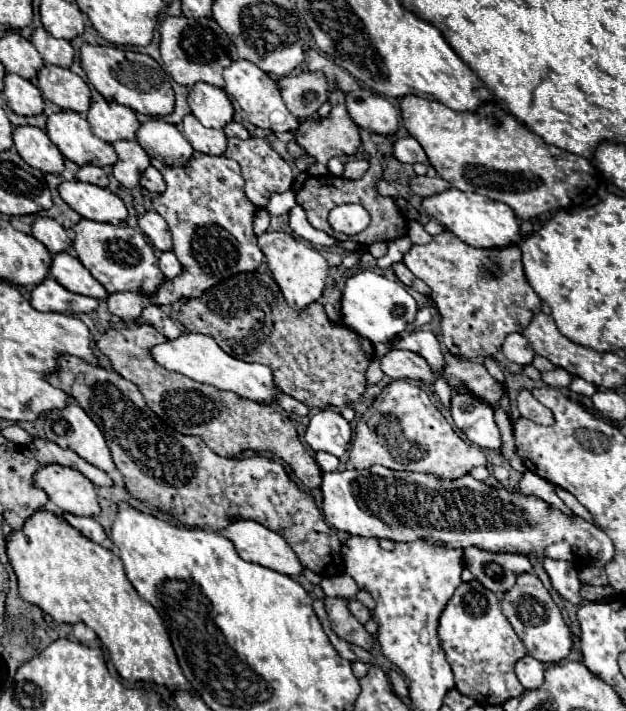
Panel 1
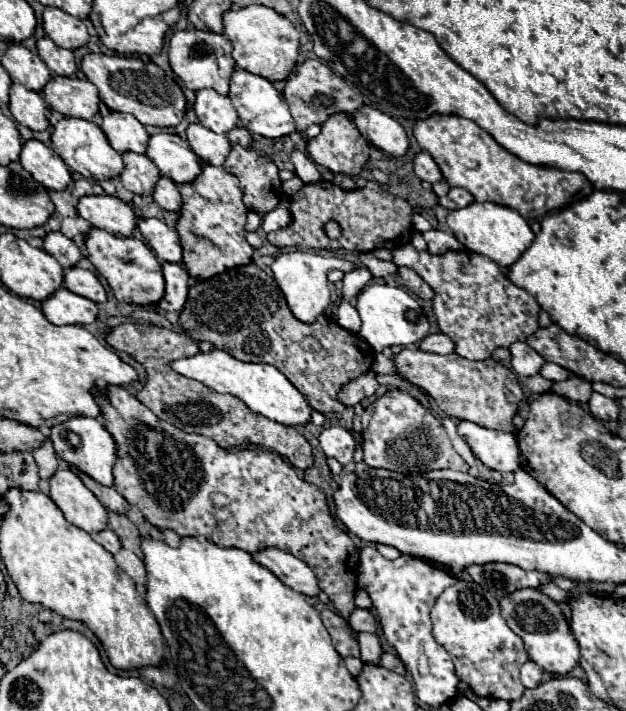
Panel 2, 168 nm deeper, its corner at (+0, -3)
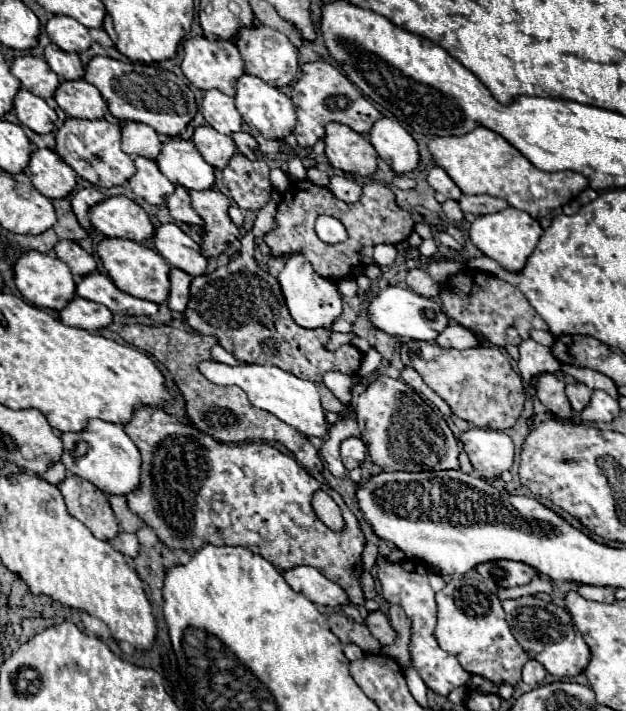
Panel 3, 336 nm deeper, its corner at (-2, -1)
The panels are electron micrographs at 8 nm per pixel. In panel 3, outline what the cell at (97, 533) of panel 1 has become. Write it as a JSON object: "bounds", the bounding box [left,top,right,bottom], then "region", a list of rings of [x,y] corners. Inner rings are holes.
{"bounds":[111,532,139,558],"region":[[[119,532],[113,540],[111,540],[113,548],[119,550],[121,554],[125,556],[131,556],[135,558],[137,556],[137,550],[139,550],[139,540],[135,534],[129,534],[129,532]]]}

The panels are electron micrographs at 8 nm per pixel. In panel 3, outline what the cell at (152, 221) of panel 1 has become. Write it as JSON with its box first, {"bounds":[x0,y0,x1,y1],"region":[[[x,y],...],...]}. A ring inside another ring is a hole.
{"bounds":[155,222,207,276],"region":[[[167,222],[155,228],[155,248],[167,260],[167,264],[185,270],[191,276],[205,274],[207,258],[199,252],[199,244],[193,242],[177,224]]]}

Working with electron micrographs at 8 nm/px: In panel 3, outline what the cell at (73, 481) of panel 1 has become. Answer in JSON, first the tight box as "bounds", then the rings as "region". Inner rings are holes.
{"bounds":[57,474,119,540],"region":[[[67,474],[67,478],[57,488],[65,498],[69,514],[83,522],[95,538],[111,540],[119,534],[119,526],[107,496],[89,480]]]}

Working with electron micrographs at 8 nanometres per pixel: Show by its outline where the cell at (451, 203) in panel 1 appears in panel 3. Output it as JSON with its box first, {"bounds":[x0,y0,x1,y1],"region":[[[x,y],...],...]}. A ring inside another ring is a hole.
{"bounds":[469,206,543,272],"region":[[[513,206],[501,210],[501,212],[493,212],[493,214],[483,214],[483,216],[477,216],[473,222],[471,222],[471,228],[469,228],[469,240],[489,258],[497,260],[505,270],[509,272],[519,272],[527,258],[531,256],[531,252],[535,250],[537,242],[539,242],[539,236],[543,234],[543,228],[539,226],[537,220],[533,220],[527,212],[523,210],[517,210]]]}

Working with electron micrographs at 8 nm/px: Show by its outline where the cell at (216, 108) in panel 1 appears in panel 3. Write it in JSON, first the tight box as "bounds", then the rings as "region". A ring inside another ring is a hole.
{"bounds":[203,90,241,134],"region":[[[207,90],[203,96],[203,118],[221,134],[233,134],[241,130],[241,114],[235,108],[235,100],[219,90]]]}

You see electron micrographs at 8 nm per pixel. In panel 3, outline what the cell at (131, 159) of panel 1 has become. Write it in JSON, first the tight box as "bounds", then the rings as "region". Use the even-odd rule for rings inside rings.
{"bounds":[129,156,175,206],"region":[[[143,156],[135,158],[137,172],[129,178],[129,186],[135,196],[147,200],[153,206],[165,204],[165,198],[175,190],[175,186],[159,172],[155,160]]]}

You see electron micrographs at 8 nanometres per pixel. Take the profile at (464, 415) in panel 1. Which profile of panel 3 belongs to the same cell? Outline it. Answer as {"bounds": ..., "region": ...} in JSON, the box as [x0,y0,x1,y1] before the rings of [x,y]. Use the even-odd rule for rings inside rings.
{"bounds":[459,428,515,480],"region":[[[469,428],[459,436],[459,440],[471,458],[473,468],[479,470],[485,480],[491,480],[513,466],[515,444],[505,432]]]}

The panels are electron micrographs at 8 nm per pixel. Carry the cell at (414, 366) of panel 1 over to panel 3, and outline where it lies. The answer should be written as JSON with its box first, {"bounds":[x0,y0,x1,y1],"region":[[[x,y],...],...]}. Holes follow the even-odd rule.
{"bounds":[399,340,525,430],"region":[[[409,340],[401,346],[399,354],[401,362],[405,366],[413,366],[425,384],[449,404],[457,418],[467,420],[471,426],[491,430],[507,430],[517,422],[525,402],[523,380],[513,370],[509,356],[497,346],[455,350],[439,348],[437,344],[433,346],[429,342]]]}

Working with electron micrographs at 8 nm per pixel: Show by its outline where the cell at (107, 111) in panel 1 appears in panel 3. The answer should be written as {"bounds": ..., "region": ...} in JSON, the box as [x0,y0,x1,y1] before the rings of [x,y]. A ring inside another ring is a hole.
{"bounds":[121,120,161,160],"region":[[[129,120],[121,126],[121,150],[131,156],[155,160],[161,150],[161,140],[151,126]]]}

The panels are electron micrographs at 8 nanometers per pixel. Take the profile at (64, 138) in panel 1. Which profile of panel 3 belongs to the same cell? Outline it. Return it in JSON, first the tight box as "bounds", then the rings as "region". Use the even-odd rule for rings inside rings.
{"bounds":[55,118,135,188],"region":[[[69,118],[55,134],[55,152],[71,166],[75,172],[89,180],[93,186],[99,188],[111,188],[127,182],[135,174],[133,158],[125,154],[119,146],[121,128],[115,124],[109,124],[107,120],[77,120]]]}

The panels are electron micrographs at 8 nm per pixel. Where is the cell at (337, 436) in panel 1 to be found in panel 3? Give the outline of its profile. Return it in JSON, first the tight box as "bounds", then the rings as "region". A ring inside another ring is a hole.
{"bounds":[341,438,365,470],"region":[[[345,438],[341,442],[341,458],[347,470],[353,470],[357,466],[361,466],[363,458],[365,458],[365,444],[361,438]]]}

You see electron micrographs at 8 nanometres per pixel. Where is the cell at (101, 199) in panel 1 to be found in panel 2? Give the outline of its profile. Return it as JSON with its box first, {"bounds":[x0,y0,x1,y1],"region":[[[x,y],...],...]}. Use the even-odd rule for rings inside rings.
{"bounds":[77,196,135,236],"region":[[[83,196],[77,212],[93,228],[101,228],[113,236],[131,236],[135,228],[135,212],[129,204],[113,196]]]}

